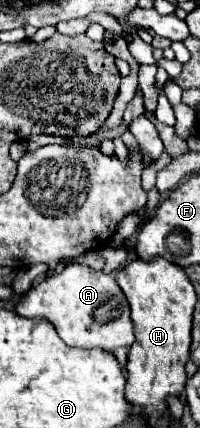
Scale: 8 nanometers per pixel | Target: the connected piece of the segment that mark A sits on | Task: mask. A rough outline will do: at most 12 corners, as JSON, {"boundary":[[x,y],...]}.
{"boundary":[[68,264],[16,312],[68,346],[130,348],[130,306],[110,274]]}

